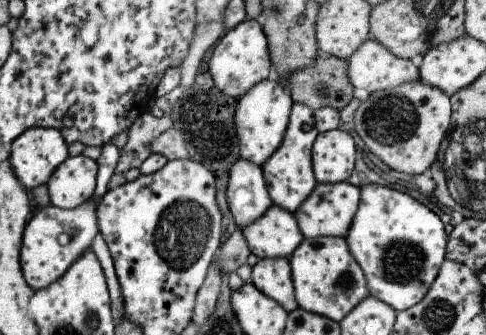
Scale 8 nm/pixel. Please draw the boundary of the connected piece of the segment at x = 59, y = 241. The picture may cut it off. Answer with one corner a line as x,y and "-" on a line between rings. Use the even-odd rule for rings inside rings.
89,199
68,210
47,205
27,221
18,256
23,279
33,291
43,289
59,279
71,263
76,261
77,256
89,249
91,240
98,232
97,204

